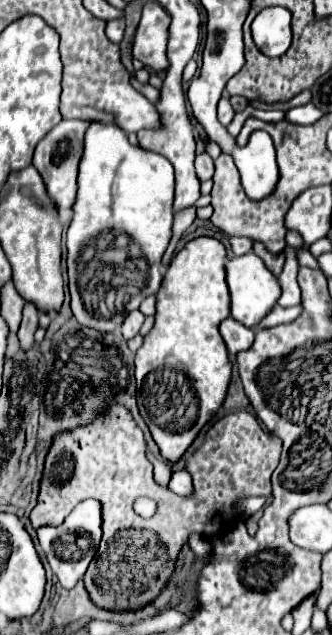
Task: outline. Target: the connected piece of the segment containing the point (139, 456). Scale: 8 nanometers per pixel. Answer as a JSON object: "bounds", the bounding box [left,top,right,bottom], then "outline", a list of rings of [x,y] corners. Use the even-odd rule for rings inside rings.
{"bounds":[29,401,281,613],"outline":[[[109,401],[105,403],[103,411],[95,415],[91,423],[67,429],[53,437],[49,453],[45,457],[43,477],[39,481],[37,505],[33,507],[29,519],[35,529],[39,529],[41,525],[59,525],[76,506],[77,501],[83,501],[87,497],[97,499],[101,503],[103,537],[97,555],[87,569],[91,603],[99,609],[113,613],[141,611],[145,605],[153,603],[157,595],[161,595],[161,591],[167,587],[169,577],[175,573],[179,553],[189,543],[189,537],[193,533],[199,533],[205,539],[225,535],[231,531],[231,527],[235,527],[239,519],[239,511],[235,507],[239,499],[271,495],[271,473],[279,463],[279,455],[281,455],[281,441],[275,435],[267,433],[255,415],[247,411],[229,413],[221,417],[215,425],[211,425],[211,429],[205,433],[201,447],[193,451],[193,455],[187,459],[185,467],[193,477],[193,493],[189,497],[181,497],[153,479],[153,465],[145,457],[143,431],[137,427],[127,407],[119,405],[117,401]],[[137,497],[149,497],[157,503],[153,517],[145,519],[135,513],[133,505]]]}

